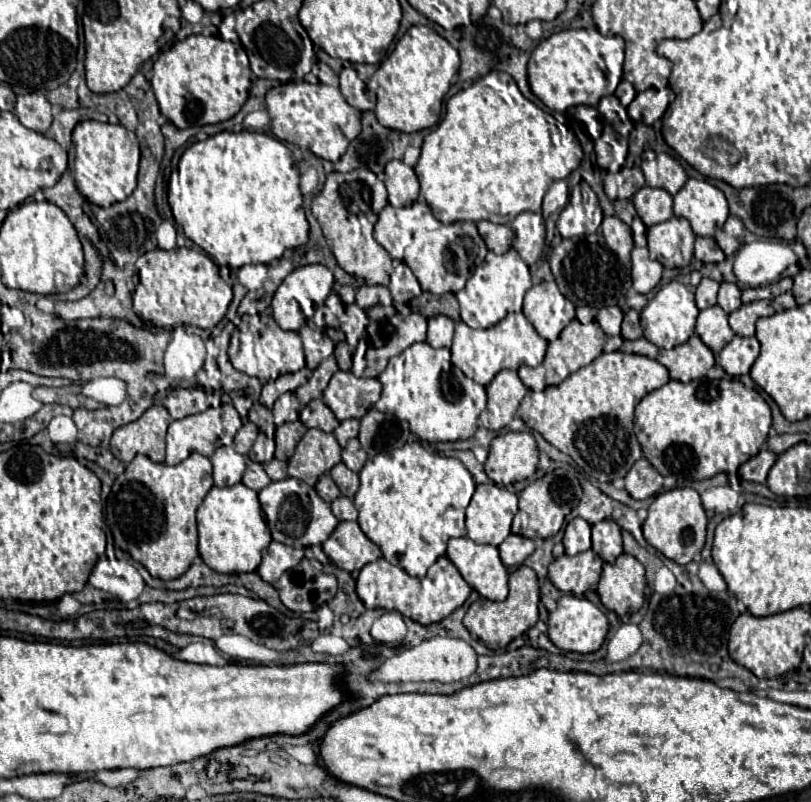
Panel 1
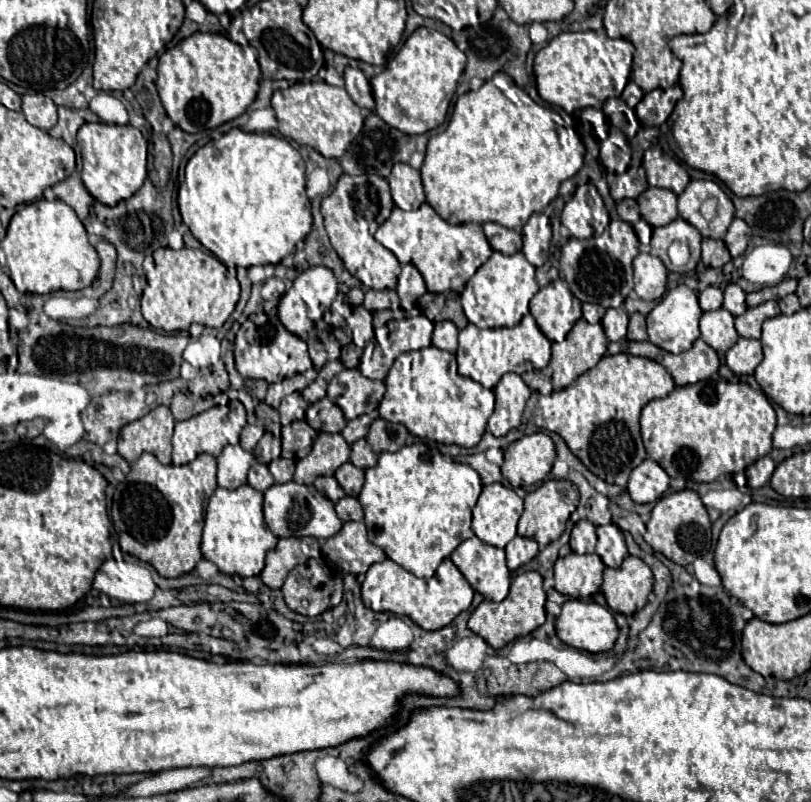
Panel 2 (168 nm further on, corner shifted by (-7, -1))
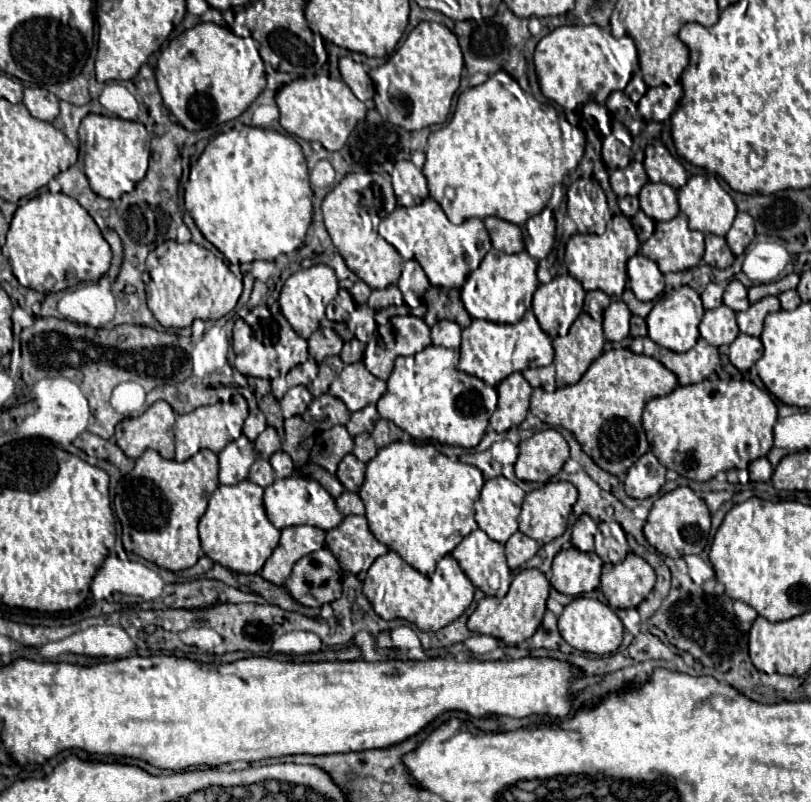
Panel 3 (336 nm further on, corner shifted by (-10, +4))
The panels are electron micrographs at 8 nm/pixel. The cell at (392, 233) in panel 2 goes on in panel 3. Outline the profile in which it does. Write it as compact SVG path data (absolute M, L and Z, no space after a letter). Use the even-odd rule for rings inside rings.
M430 197L416 207L396 207L394 213L382 219L378 233L390 245L396 247L396 251L404 257L404 260L416 259L424 269L424 273L428 275L430 283L436 287L456 287L456 289L462 287L468 273L474 271L484 259L484 255L492 249L492 243L482 219L472 217L460 225L450 223L442 207Z

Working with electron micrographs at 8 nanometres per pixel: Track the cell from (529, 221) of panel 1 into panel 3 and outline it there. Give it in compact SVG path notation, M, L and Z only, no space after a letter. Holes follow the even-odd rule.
M544 209L542 213L530 217L524 225L524 247L530 253L532 259L544 259L554 245L554 233L556 233L556 221L554 213L550 209Z

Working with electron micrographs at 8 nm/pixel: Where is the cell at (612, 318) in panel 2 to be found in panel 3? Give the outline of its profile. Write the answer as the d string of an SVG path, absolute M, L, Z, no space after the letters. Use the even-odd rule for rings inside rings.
M612 301L604 311L604 337L608 341L622 341L630 329L630 309L622 301Z

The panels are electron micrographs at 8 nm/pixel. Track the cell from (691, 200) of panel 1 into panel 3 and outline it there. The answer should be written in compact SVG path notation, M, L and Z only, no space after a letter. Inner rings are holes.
M710 173L690 177L678 191L678 203L690 221L690 229L702 233L726 235L738 213L732 197Z

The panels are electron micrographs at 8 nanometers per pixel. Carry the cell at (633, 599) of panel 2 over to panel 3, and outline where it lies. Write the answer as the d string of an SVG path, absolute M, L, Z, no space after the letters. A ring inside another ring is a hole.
M628 553L622 563L606 563L602 567L600 589L614 609L638 607L648 597L654 583L654 569L634 553Z

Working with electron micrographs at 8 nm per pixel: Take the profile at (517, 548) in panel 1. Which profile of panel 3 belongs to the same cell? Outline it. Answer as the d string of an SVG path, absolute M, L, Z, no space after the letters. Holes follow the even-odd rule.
M514 533L508 543L504 545L506 549L506 559L508 559L508 567L510 569L518 569L520 565L524 565L528 559L532 559L538 551L538 543L534 539L530 539L524 533Z

